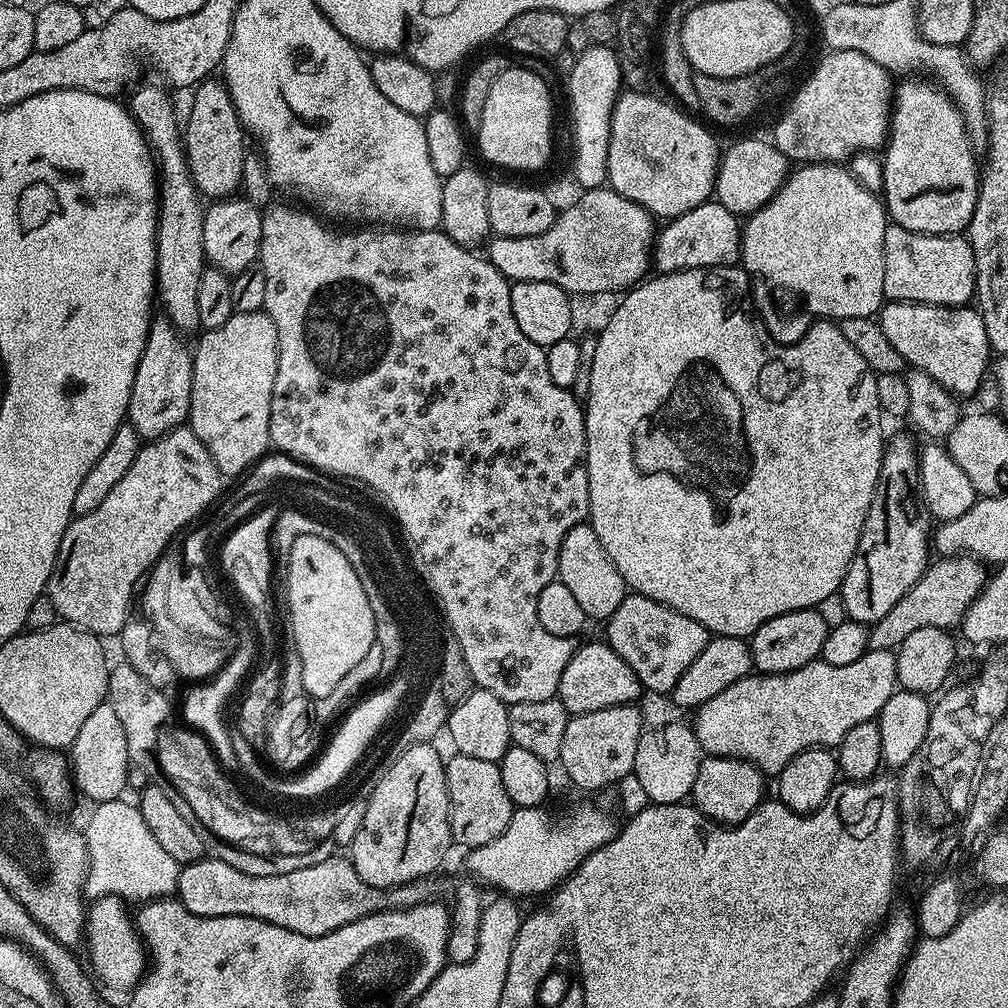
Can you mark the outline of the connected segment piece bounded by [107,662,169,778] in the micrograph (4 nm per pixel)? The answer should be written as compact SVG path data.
M127 662L113 663L108 670L107 703L114 706L118 718L122 722L122 730L126 733L126 750L128 759L133 765L146 770L152 778L160 772L160 761L156 754L156 744L160 741L162 729L169 723L168 700L161 689L150 686L134 666Z

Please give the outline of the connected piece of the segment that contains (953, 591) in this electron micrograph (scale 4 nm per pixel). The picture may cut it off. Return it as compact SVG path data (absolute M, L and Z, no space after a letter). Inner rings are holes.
M967 554L959 556L940 556L929 563L928 569L894 602L894 607L868 630L868 647L871 650L891 652L900 647L902 642L914 630L922 630L922 626L955 629L963 621L966 610L978 598L978 594L988 581L989 569L976 557Z

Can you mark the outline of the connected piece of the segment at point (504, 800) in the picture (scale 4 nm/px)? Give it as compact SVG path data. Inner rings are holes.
M456 752L447 757L444 773L446 774L446 790L450 802L450 830L453 841L461 844L464 850L478 846L486 846L510 826L514 806L510 802L510 794L506 794L506 786L502 782L502 770L497 762L486 762L486 758L470 758L466 754Z

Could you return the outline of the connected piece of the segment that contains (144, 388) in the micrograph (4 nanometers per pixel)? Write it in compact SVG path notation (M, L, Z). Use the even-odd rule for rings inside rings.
M167 318L153 319L148 331L148 341L142 350L142 358L134 374L134 386L130 390L127 423L134 426L141 441L158 437L181 427L188 419L190 394L192 393L192 358L185 337Z

